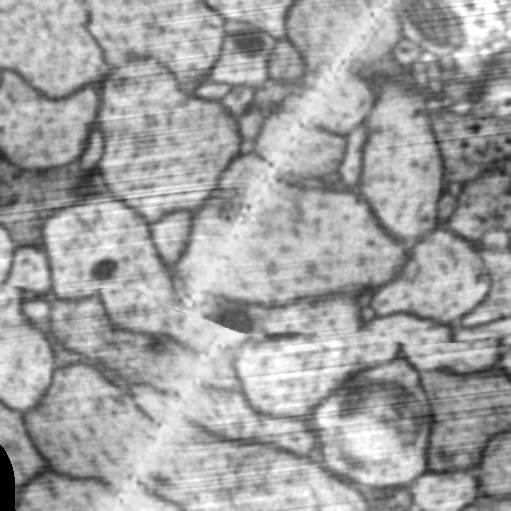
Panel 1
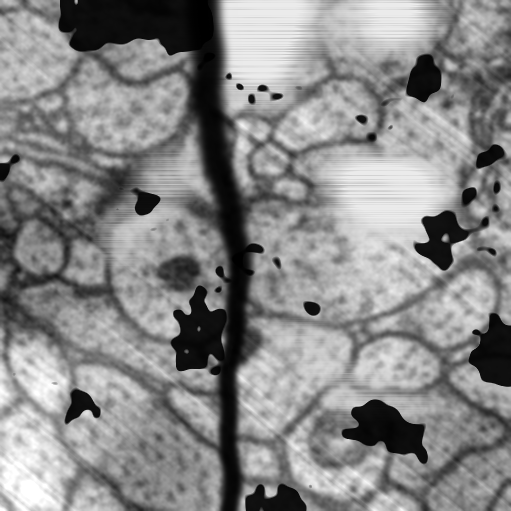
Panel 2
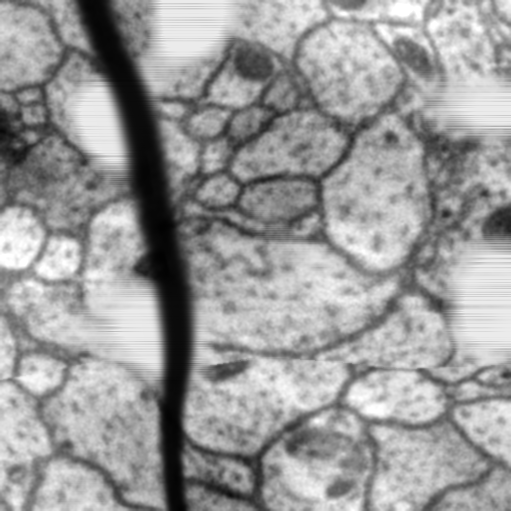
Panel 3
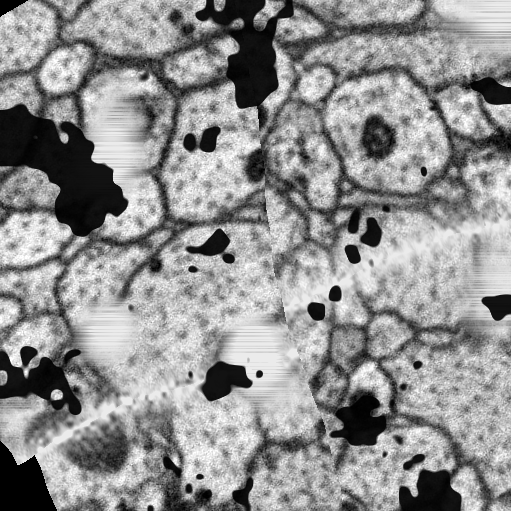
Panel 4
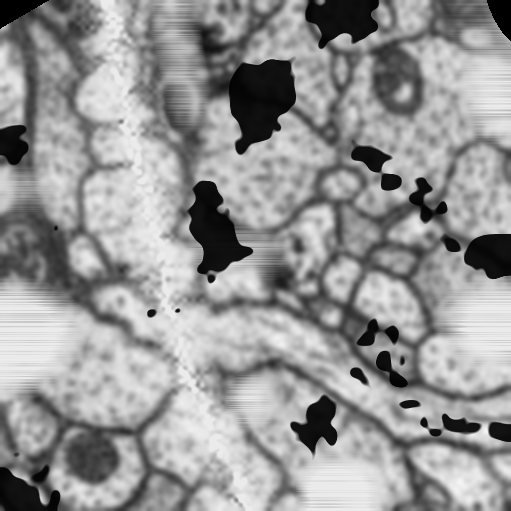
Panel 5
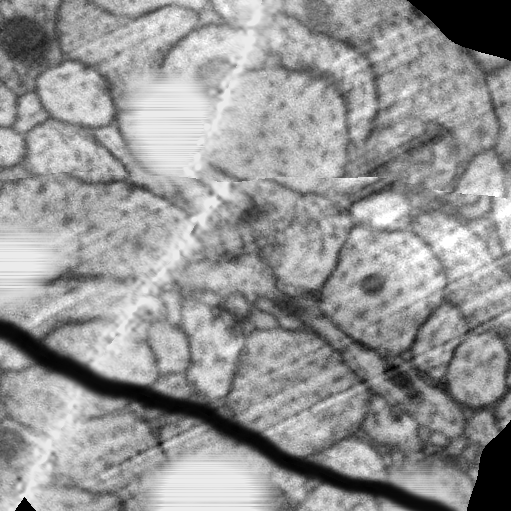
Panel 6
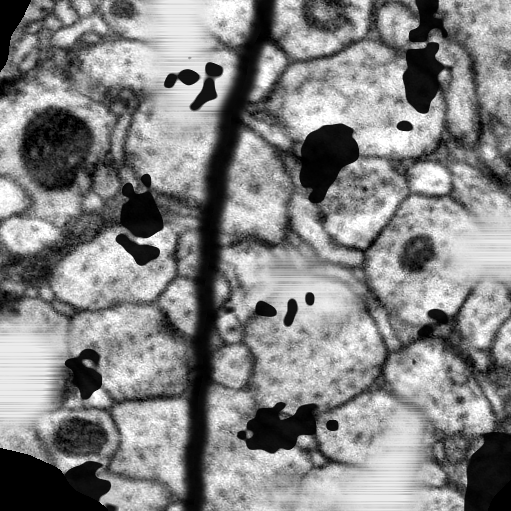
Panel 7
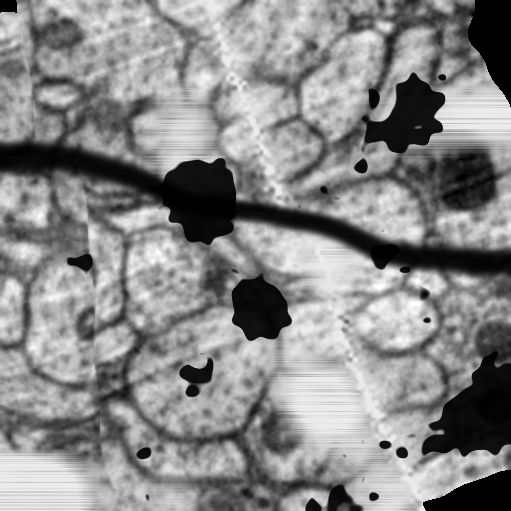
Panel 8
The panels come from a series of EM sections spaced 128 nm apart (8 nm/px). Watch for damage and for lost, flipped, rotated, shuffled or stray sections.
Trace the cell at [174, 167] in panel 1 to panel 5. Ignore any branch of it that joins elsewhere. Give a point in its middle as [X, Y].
[256, 163]

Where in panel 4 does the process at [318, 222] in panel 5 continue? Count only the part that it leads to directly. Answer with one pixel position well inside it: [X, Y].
[307, 273]

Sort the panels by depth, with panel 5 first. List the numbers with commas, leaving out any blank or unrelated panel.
5, 6, 8, 7, 4, 2, 3, 1

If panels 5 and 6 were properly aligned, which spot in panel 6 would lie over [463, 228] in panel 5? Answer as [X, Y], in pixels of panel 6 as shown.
[124, 419]

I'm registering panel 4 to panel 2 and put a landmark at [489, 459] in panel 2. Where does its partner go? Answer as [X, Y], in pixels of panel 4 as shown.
[0, 171]

